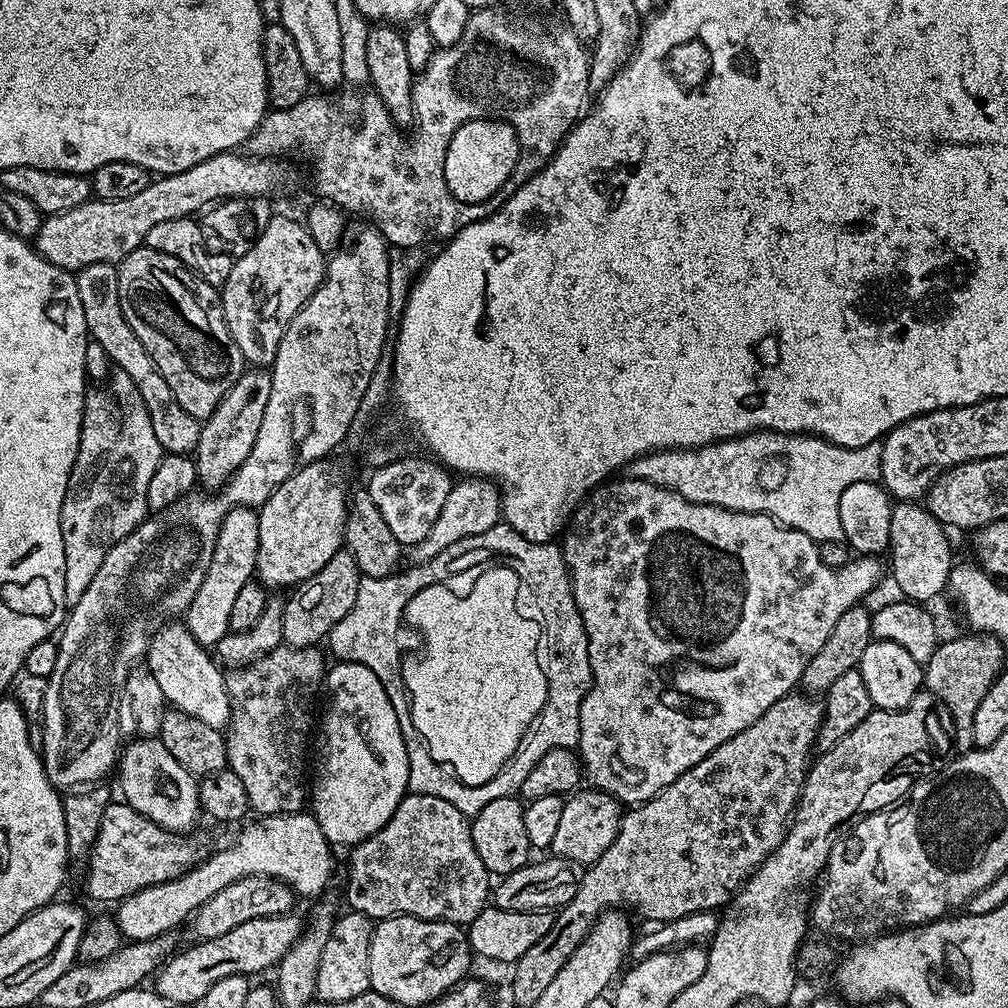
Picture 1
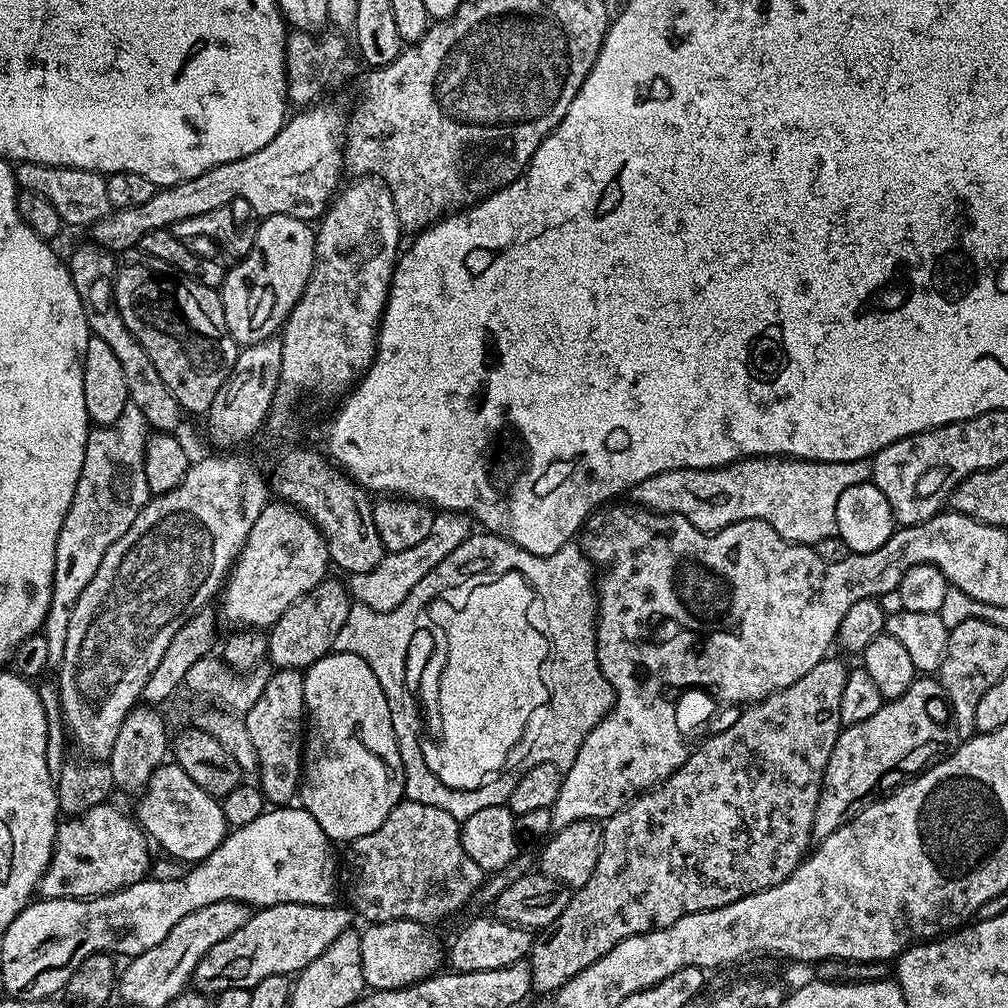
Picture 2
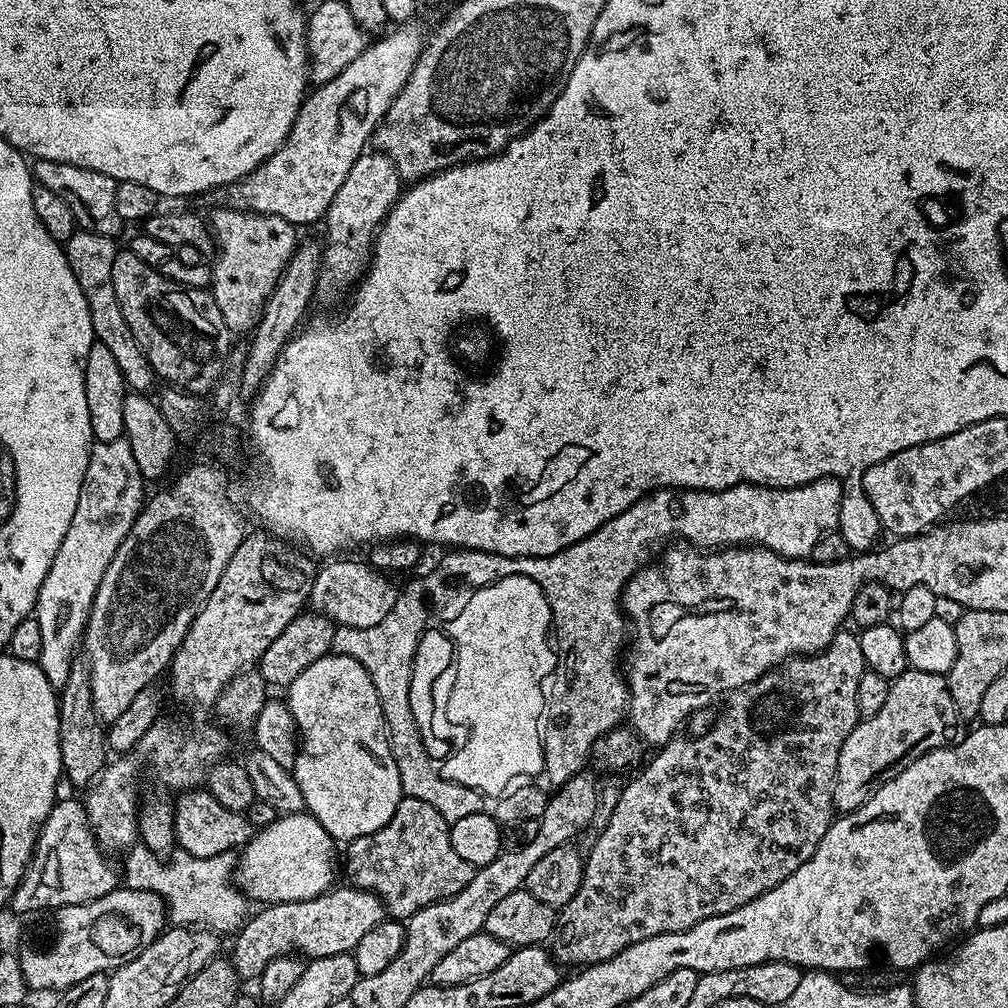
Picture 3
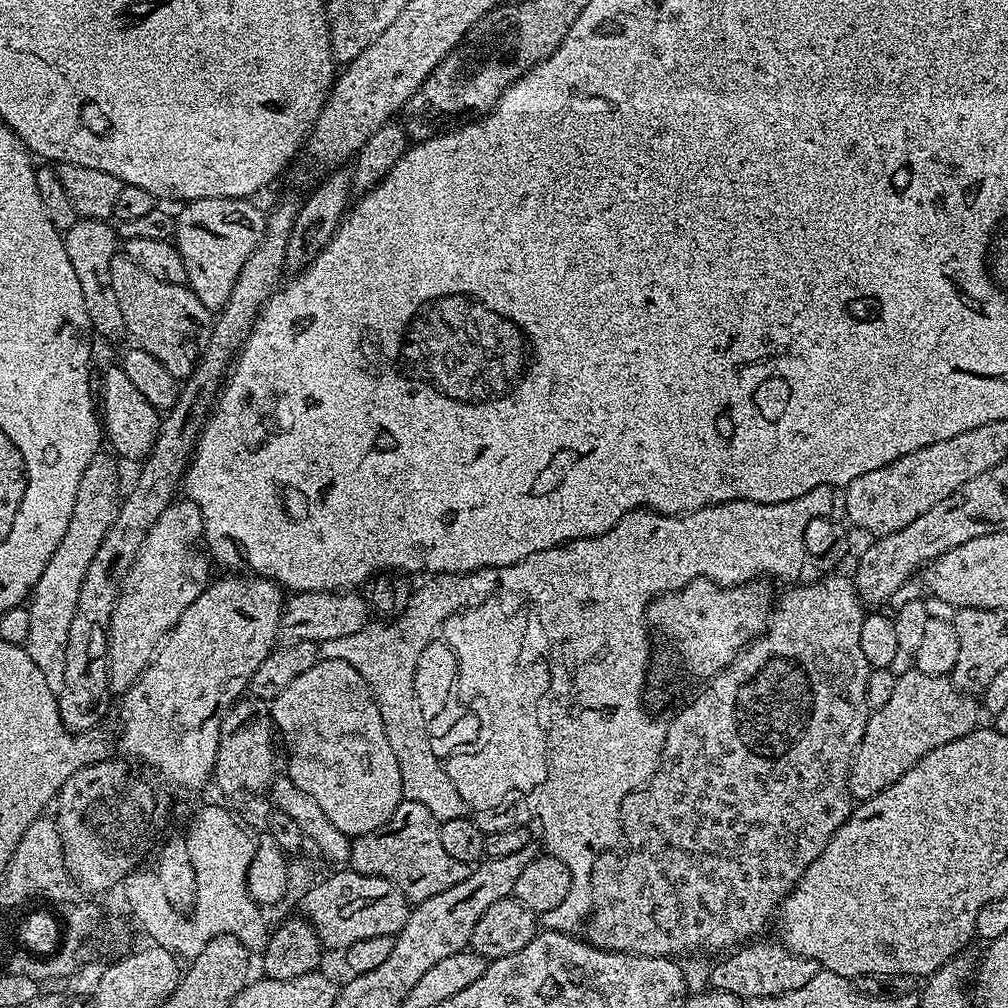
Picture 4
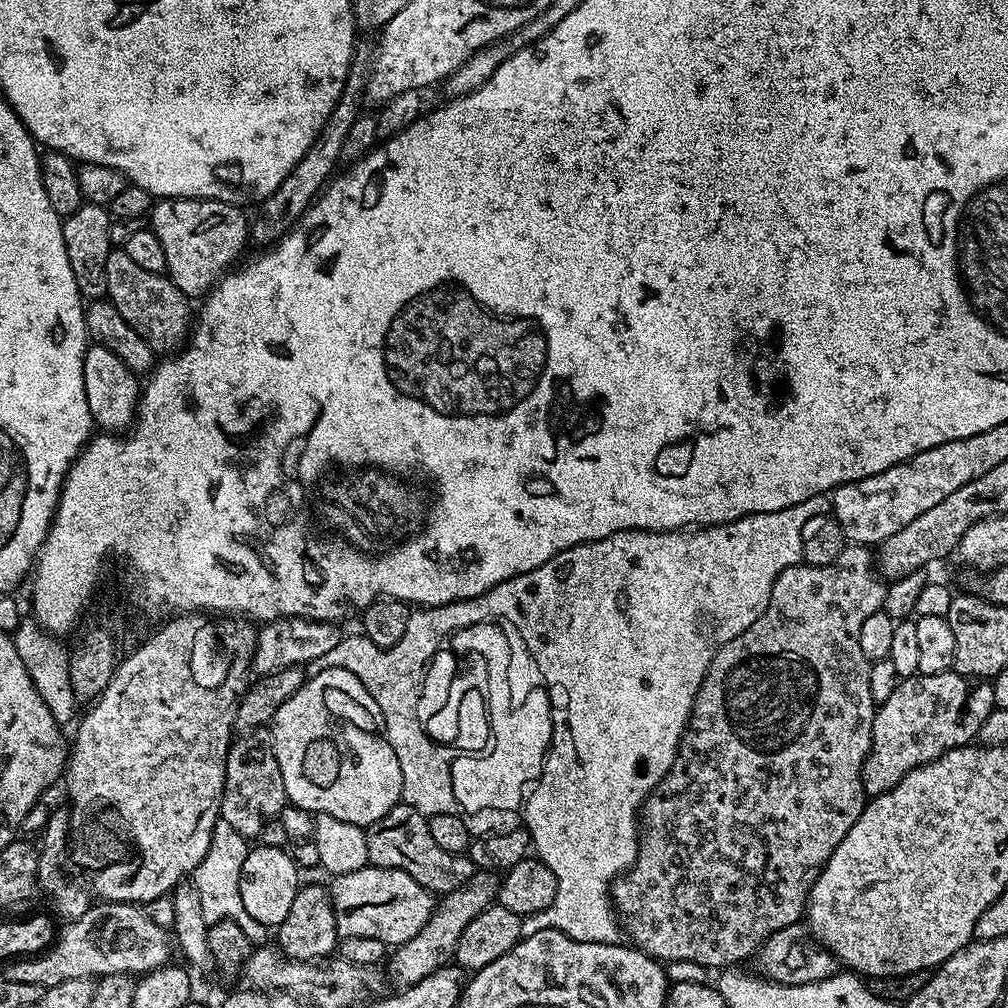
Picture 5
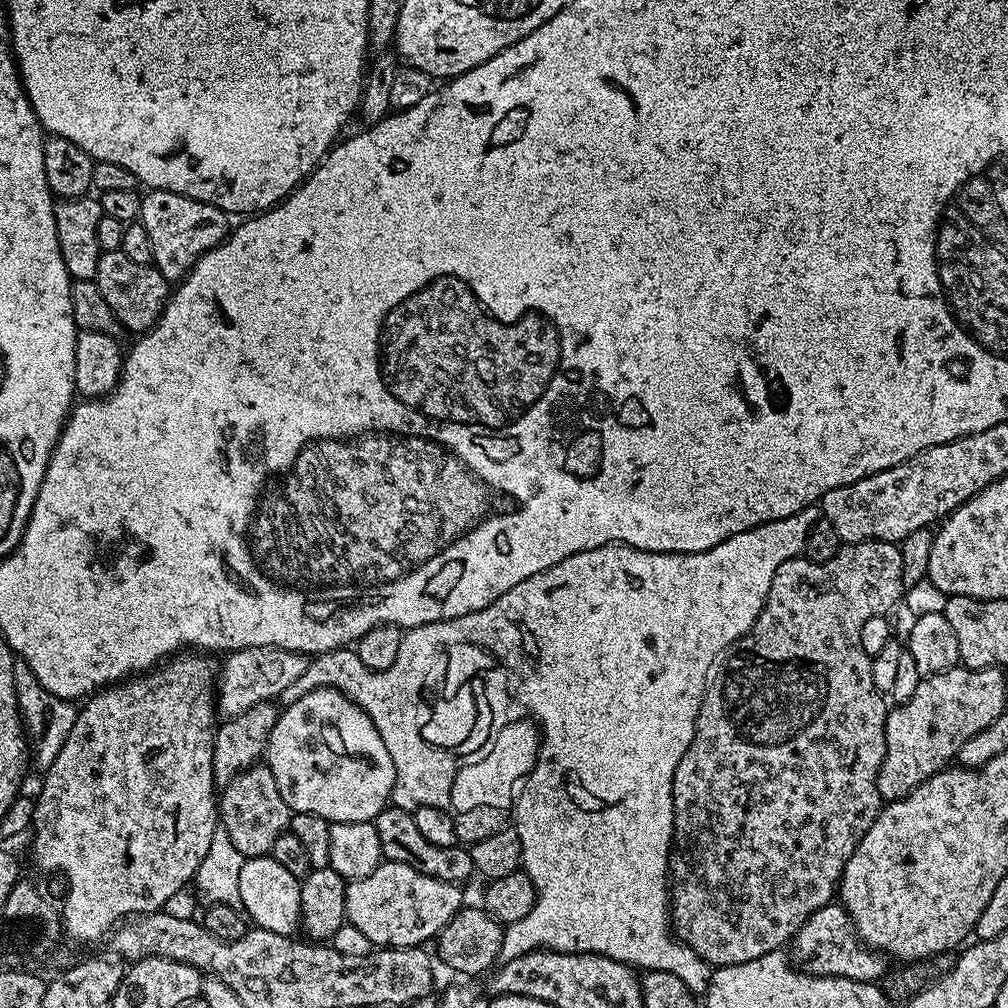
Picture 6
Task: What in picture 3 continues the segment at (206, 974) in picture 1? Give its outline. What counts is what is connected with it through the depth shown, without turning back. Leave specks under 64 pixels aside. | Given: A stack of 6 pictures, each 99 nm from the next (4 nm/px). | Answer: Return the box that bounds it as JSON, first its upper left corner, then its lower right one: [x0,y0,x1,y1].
[230,886,386,981]

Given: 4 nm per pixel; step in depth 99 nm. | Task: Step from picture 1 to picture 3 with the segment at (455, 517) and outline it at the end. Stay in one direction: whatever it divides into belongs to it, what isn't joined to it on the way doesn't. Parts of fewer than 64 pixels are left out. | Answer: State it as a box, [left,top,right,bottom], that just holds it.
[308,558,398,628]

